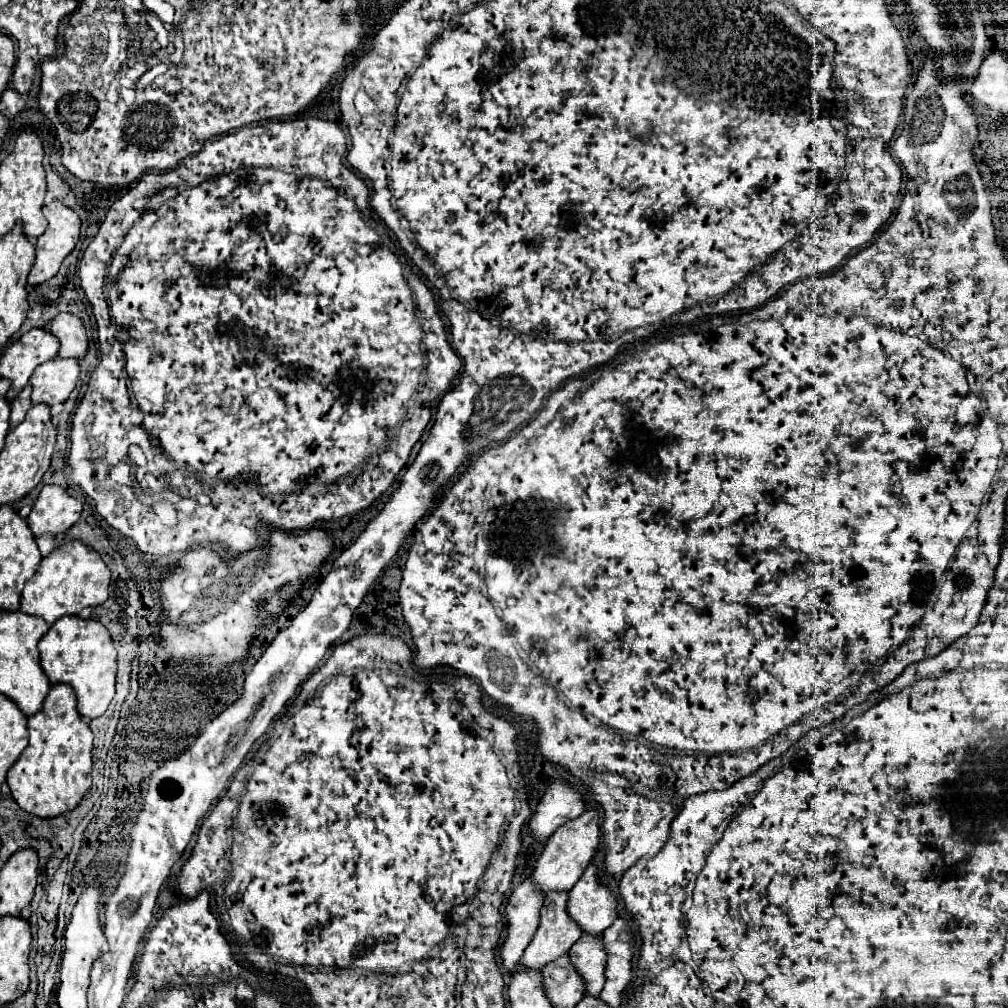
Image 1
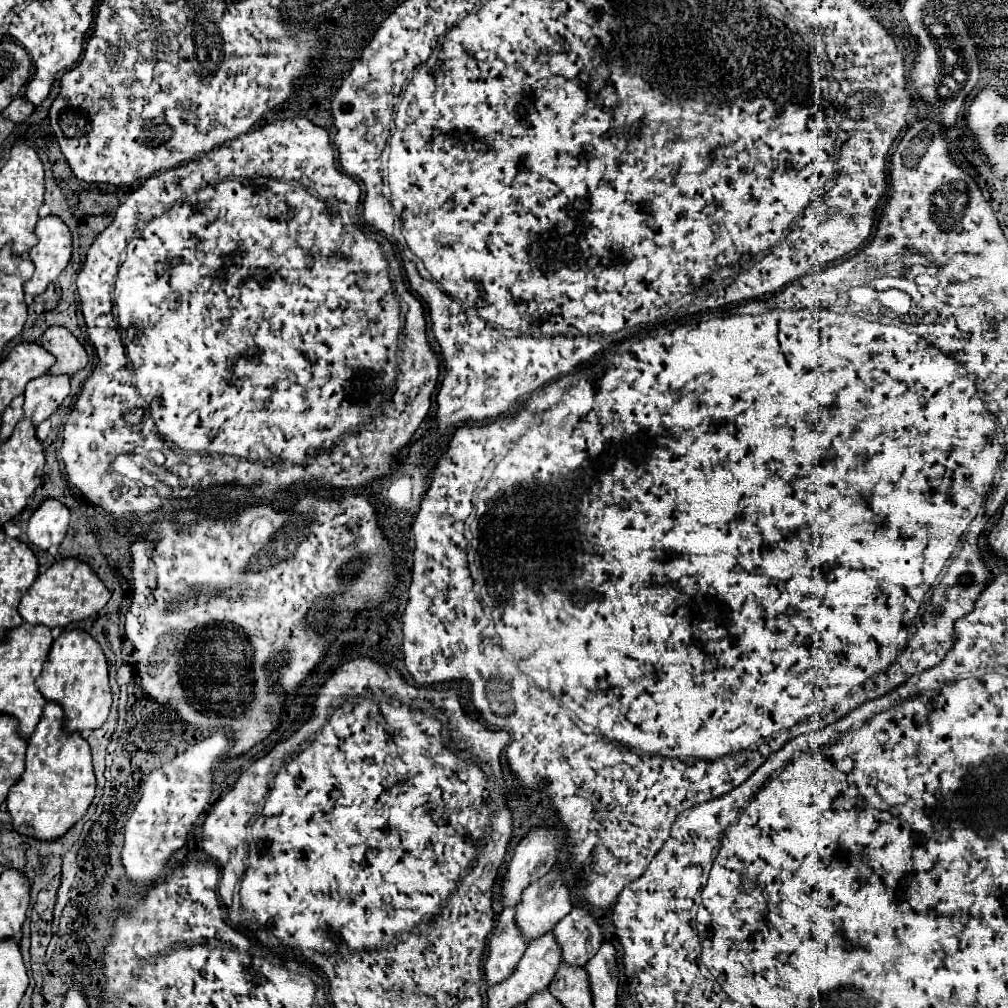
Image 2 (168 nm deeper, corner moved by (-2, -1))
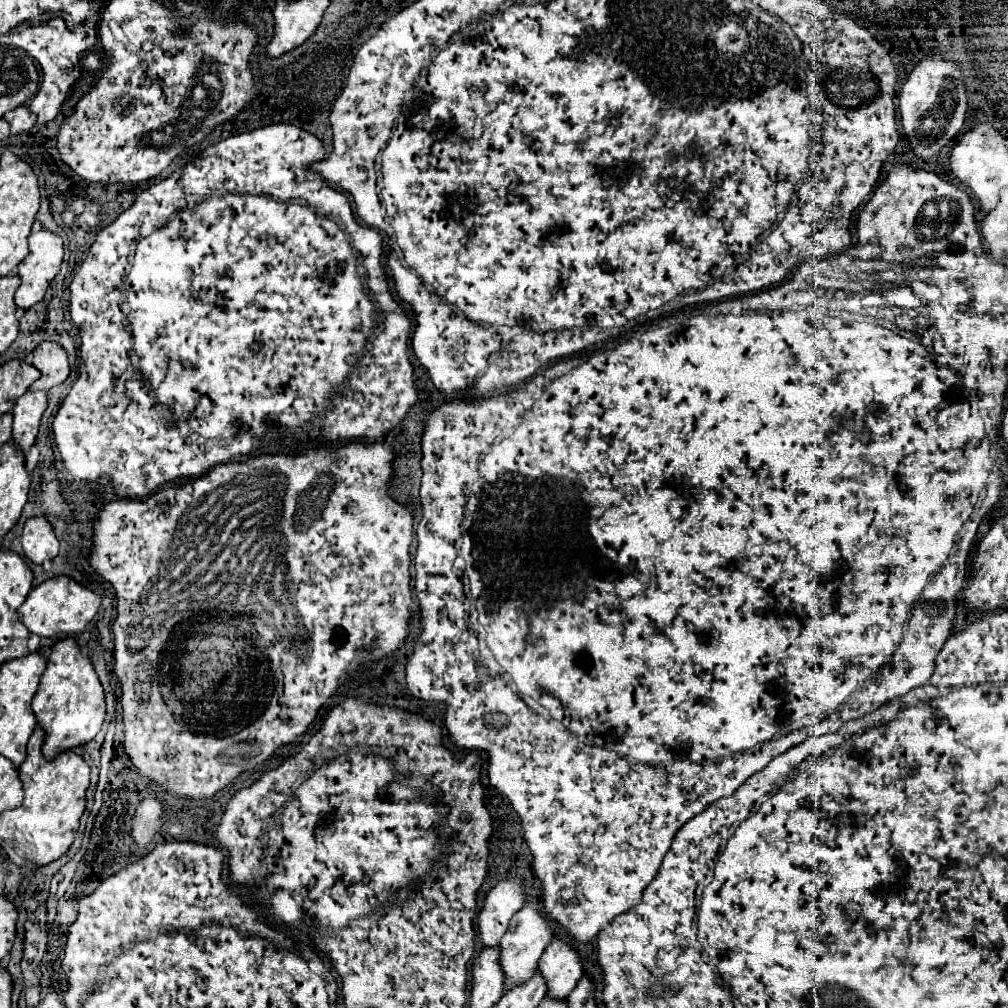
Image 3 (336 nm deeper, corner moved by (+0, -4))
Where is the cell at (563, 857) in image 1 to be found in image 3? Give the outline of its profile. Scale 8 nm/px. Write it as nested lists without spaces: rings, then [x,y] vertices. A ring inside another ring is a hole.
[[[525,902],[525,906],[511,918],[507,934],[501,938],[501,968],[505,972],[505,986],[513,988],[533,976],[537,962],[553,938],[553,924],[541,910],[539,902]]]

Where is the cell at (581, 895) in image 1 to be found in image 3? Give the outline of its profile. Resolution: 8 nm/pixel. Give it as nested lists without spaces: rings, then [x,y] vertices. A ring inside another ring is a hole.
[[[555,936],[539,960],[539,970],[547,980],[547,994],[553,998],[567,998],[583,976],[583,962],[565,936]]]

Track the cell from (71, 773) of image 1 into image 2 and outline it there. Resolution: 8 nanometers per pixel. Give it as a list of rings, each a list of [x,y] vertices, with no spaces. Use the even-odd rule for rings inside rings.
[[[45,705],[41,721],[27,743],[25,765],[23,779],[13,785],[7,797],[13,831],[27,837],[31,833],[39,841],[55,841],[85,815],[97,785],[89,743],[79,733],[63,731],[63,709],[59,705]]]

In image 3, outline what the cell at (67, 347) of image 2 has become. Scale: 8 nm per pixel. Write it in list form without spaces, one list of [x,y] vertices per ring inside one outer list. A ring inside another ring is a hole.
[[[41,342],[33,350],[33,366],[41,370],[41,378],[31,390],[51,390],[53,386],[65,382],[71,374],[69,356],[57,342]]]

